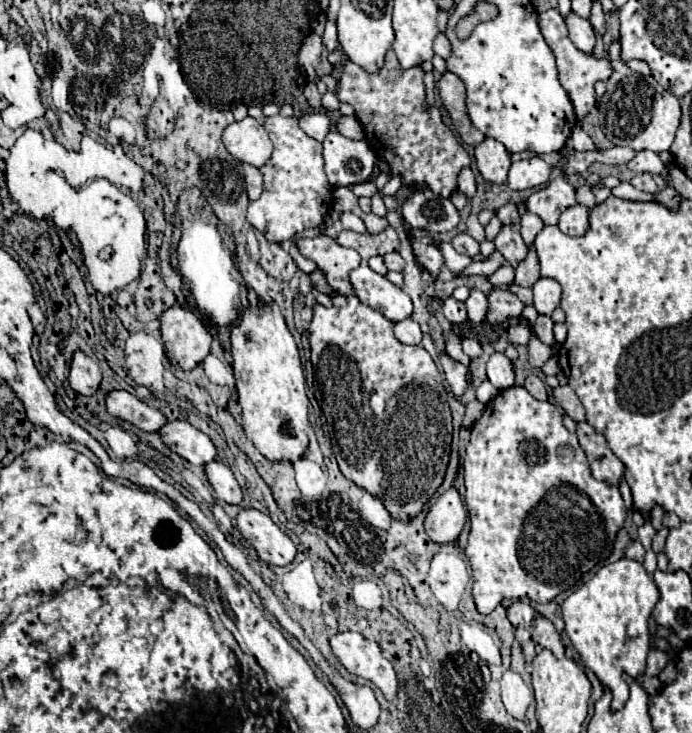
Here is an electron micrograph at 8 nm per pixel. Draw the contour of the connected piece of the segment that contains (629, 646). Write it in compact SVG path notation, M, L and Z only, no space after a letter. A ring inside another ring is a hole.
M622 557L616 563L600 567L562 603L566 633L582 661L596 673L602 685L612 691L614 711L622 709L630 697L622 673L638 677L646 669L646 655L650 651L648 617L658 603L658 595L658 587L648 577L642 563Z

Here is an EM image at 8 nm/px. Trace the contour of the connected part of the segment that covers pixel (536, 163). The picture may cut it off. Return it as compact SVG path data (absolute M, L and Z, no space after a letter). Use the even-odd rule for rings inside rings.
M540 157L516 161L510 167L506 185L510 189L534 189L534 187L548 183L550 171L552 171L552 167L546 161L542 161Z

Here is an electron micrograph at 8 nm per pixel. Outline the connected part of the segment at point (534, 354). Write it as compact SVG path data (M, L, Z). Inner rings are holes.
M532 335L530 345L528 345L528 353L530 353L530 365L544 365L550 357L556 357L558 351L552 345L544 345L538 337Z

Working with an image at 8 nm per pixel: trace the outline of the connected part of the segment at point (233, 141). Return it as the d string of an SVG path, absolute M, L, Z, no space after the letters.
M244 117L228 125L222 133L222 141L232 157L254 167L262 167L272 155L272 143L266 129L254 117Z

